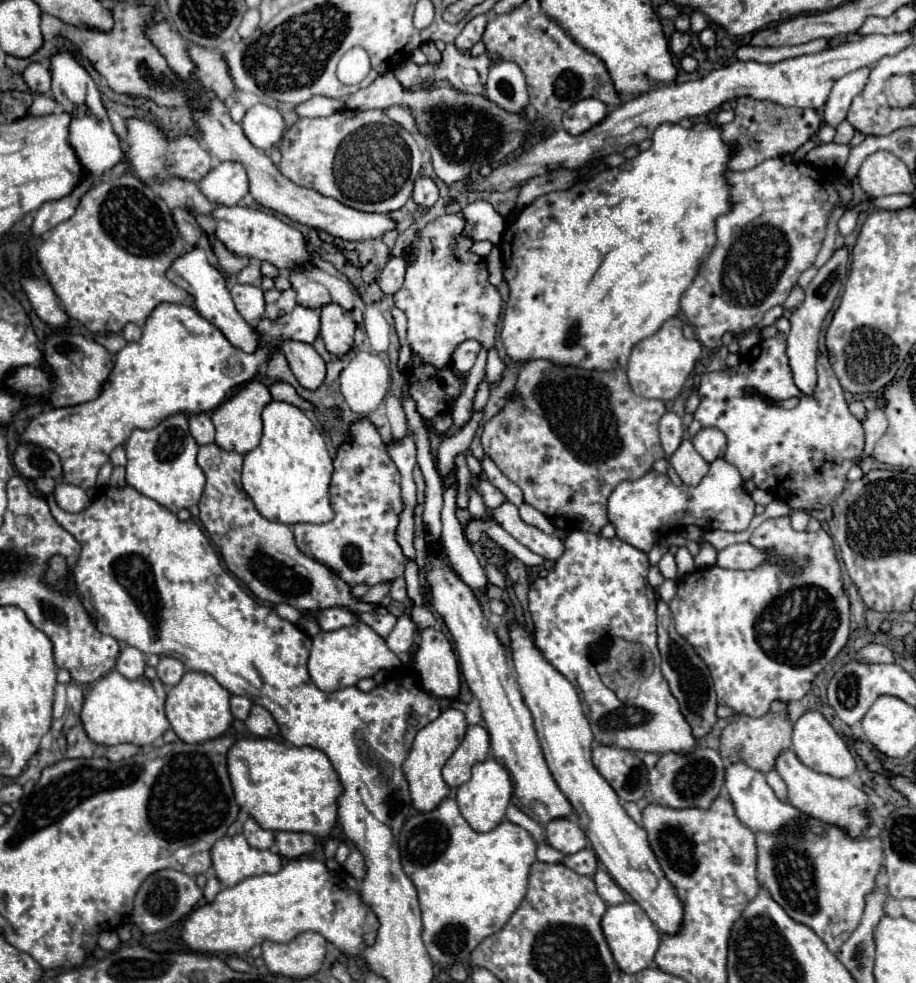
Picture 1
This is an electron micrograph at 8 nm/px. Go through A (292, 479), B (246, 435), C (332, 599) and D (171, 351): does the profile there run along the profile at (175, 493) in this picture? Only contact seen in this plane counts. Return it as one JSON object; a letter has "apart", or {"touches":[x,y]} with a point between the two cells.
{"A":"apart","B":"apart","C":{"touches":[202,473]},"D":{"touches":[155,425]}}

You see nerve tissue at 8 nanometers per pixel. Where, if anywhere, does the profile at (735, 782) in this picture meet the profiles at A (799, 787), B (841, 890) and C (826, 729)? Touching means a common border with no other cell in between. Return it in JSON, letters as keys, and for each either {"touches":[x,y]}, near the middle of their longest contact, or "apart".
{"A":{"touches":[794,806]},"B":{"touches":[778,829]},"C":"apart"}

